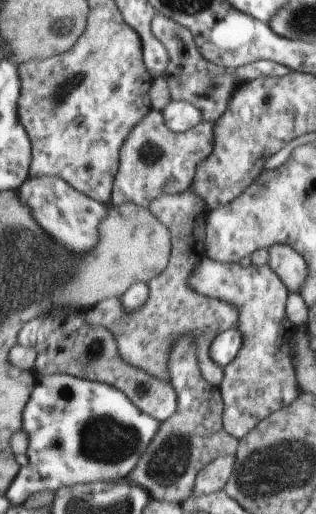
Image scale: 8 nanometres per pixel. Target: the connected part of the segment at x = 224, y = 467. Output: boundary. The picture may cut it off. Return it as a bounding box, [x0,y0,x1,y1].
[193,455,234,498]

